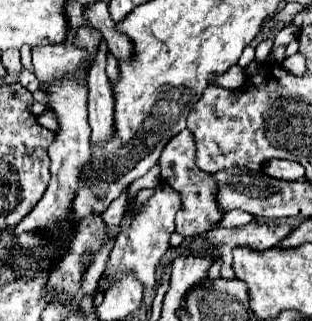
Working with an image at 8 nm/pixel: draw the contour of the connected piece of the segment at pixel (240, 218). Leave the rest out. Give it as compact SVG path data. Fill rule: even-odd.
M240 209L227 211L217 227L232 228L248 224L254 218Z

